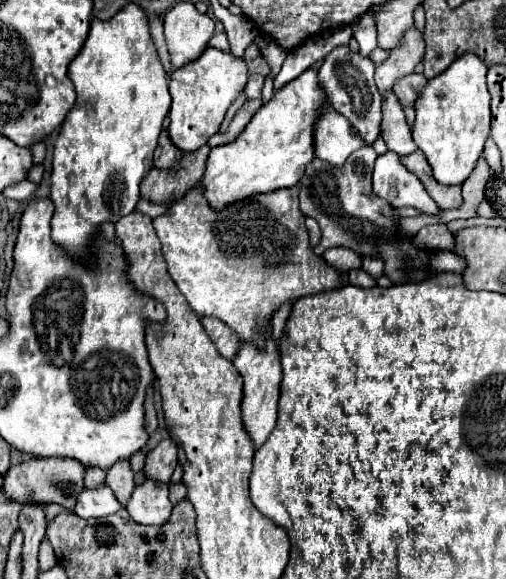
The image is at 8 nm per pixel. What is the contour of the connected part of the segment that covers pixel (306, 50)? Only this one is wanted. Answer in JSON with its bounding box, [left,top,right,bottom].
[275,25,351,89]

